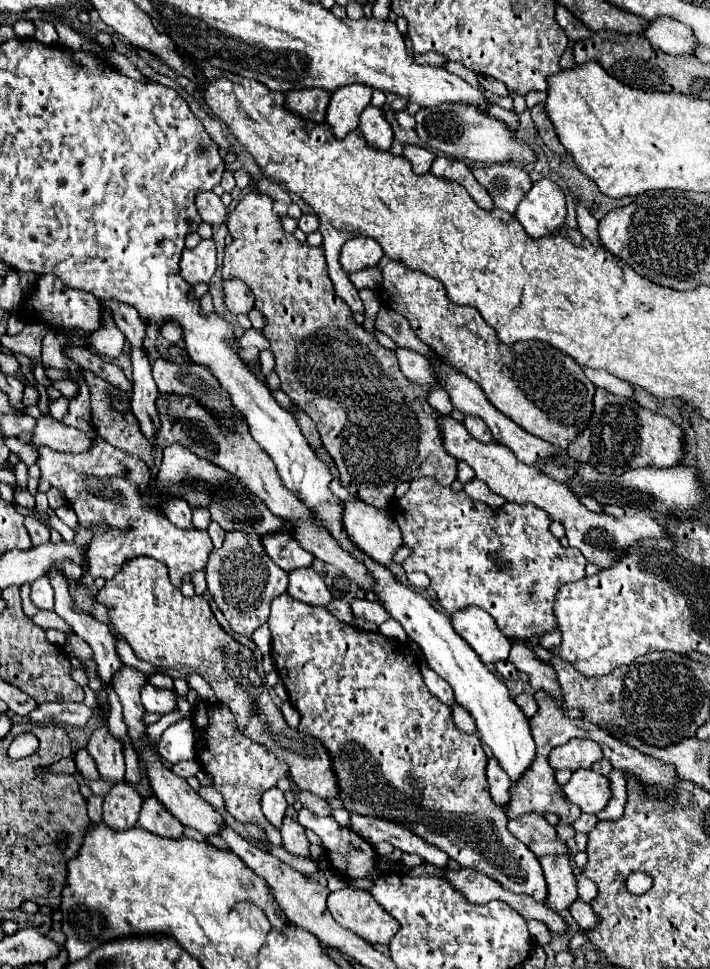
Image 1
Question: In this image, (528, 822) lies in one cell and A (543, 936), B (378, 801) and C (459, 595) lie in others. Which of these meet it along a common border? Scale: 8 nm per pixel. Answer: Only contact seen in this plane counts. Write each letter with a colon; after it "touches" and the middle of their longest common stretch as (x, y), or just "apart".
A: apart
B: touches (520, 840)
C: apart

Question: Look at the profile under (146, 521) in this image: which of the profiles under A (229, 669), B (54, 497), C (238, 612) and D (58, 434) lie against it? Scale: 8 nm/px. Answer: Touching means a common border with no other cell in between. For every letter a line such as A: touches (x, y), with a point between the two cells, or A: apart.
A: touches (149, 557)
B: touches (61, 491)
C: touches (208, 559)
D: touches (61, 451)

